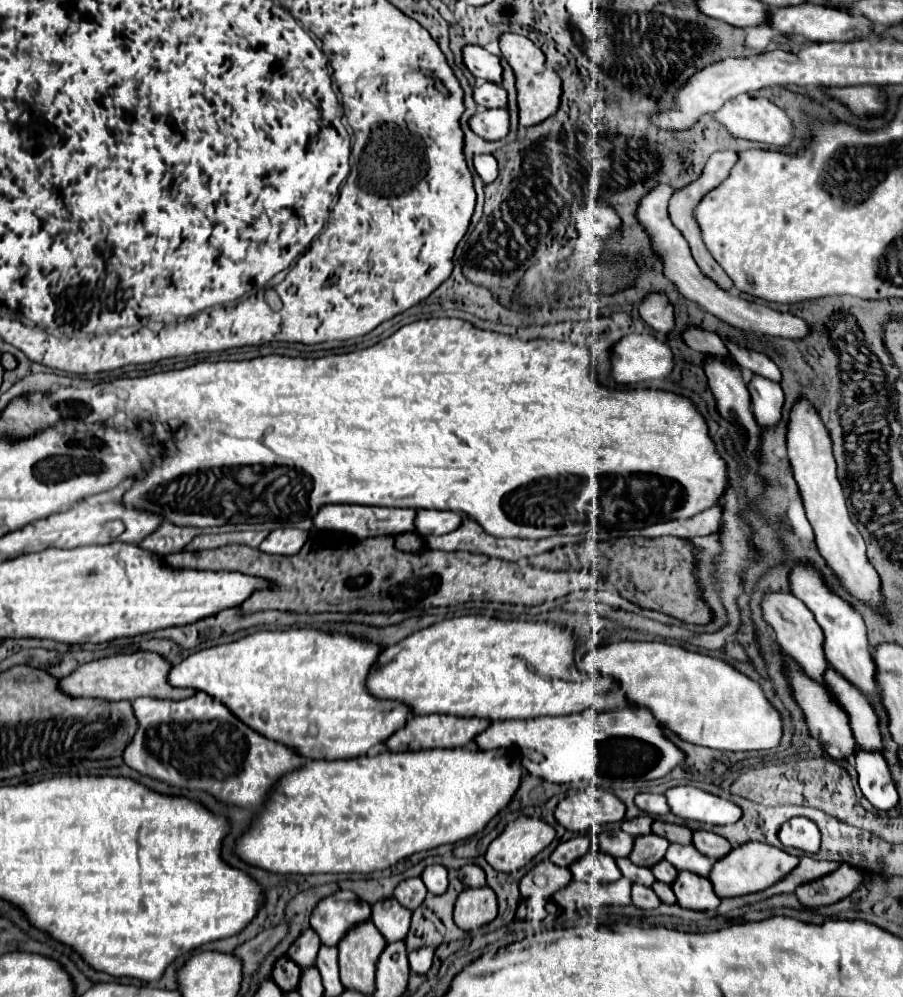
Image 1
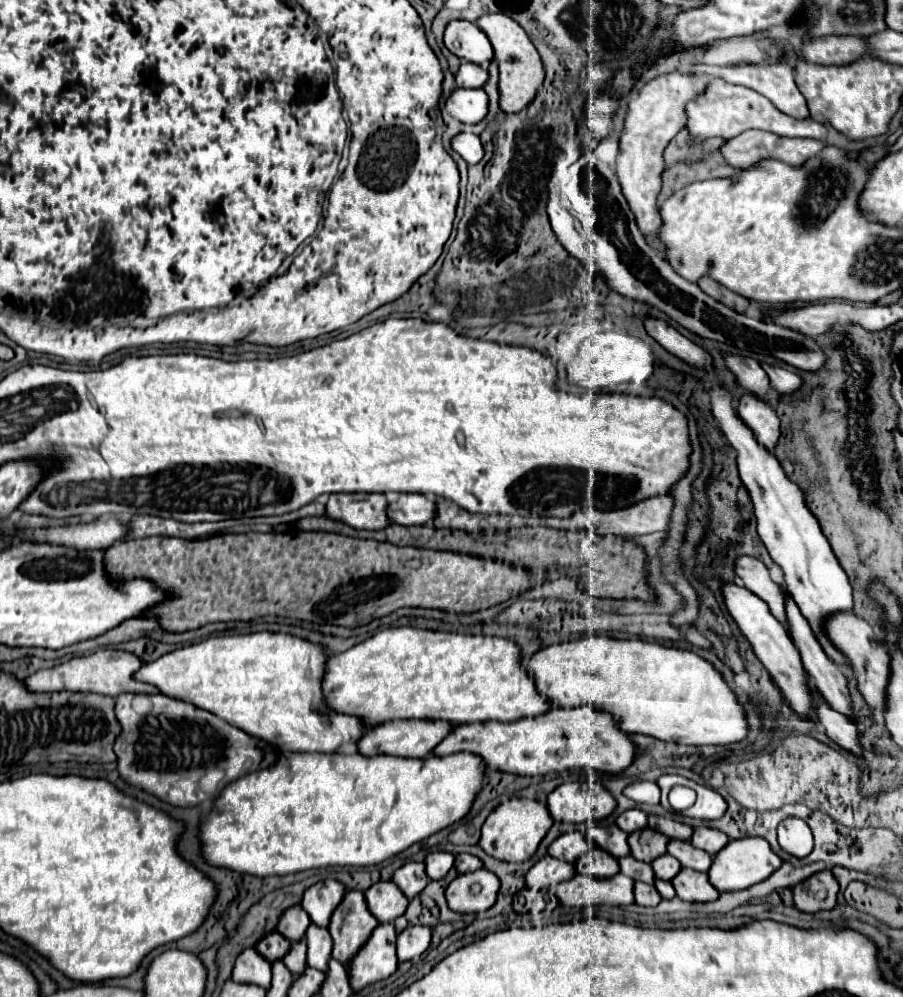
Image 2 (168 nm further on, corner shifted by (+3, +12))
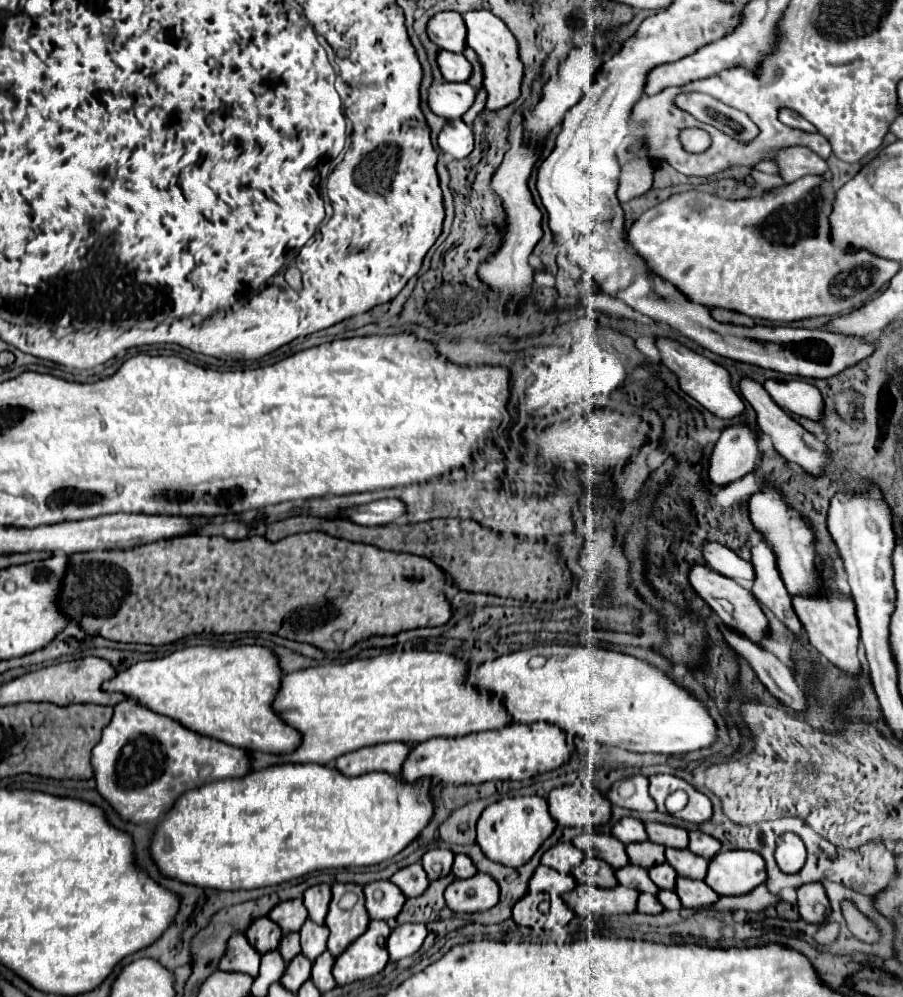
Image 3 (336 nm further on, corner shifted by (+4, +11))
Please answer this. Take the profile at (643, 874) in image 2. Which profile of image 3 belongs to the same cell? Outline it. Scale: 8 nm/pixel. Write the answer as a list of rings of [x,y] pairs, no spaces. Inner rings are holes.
[[[628,864],[628,866],[620,868],[620,870],[616,870],[614,874],[616,874],[616,878],[618,878],[618,882],[622,886],[632,886],[638,892],[648,892],[648,894],[654,894],[654,896],[658,894],[658,886],[648,878],[648,872],[644,868],[640,868],[640,866]]]

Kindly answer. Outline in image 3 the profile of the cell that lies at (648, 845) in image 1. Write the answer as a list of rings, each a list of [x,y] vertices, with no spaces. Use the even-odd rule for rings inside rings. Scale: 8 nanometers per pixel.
[[[636,842],[636,844],[628,844],[626,846],[626,854],[630,858],[630,864],[636,866],[644,866],[644,868],[652,868],[656,864],[664,864],[664,846],[660,844],[652,844],[652,842]]]

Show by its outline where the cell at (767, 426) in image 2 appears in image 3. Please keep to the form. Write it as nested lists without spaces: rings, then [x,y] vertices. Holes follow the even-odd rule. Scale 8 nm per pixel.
[[[746,426],[726,428],[710,454],[708,480],[714,486],[726,486],[754,470],[758,456],[756,434]]]

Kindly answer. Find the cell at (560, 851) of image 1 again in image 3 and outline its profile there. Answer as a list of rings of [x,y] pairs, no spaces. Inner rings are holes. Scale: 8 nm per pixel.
[[[570,842],[564,844],[556,844],[550,850],[544,852],[542,856],[542,864],[548,868],[554,868],[562,874],[570,874],[572,868],[580,866],[580,862],[584,860],[584,854]]]

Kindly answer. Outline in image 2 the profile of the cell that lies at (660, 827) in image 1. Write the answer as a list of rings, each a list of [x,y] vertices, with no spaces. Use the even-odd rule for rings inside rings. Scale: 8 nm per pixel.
[[[649,815],[649,827],[653,831],[665,833],[669,839],[681,839],[681,841],[689,841],[691,831],[693,831],[685,823],[679,823],[679,821],[667,819],[667,817],[659,817],[659,815]]]

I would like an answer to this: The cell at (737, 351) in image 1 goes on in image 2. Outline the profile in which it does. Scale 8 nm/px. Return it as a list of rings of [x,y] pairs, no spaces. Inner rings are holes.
[[[763,363],[763,369],[765,373],[769,375],[771,379],[771,387],[775,387],[779,393],[793,393],[797,387],[801,387],[801,377],[793,371],[787,371],[783,367],[777,367],[777,365],[769,365],[769,363]]]

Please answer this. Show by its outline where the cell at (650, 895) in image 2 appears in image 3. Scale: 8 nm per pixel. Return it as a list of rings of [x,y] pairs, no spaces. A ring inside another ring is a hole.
[[[640,894],[640,898],[638,898],[638,912],[642,912],[642,914],[660,914],[660,912],[664,912],[664,906],[660,906],[656,896]]]

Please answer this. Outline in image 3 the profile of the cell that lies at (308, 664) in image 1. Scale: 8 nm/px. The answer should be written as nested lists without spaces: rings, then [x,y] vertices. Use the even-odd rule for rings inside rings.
[[[192,646],[172,652],[170,656],[144,660],[130,666],[124,672],[118,672],[114,678],[104,682],[104,692],[124,692],[128,700],[138,702],[140,706],[148,706],[148,710],[156,710],[196,734],[208,734],[208,738],[216,738],[224,744],[232,744],[242,750],[260,750],[268,754],[286,754],[292,752],[300,734],[286,726],[272,712],[272,698],[278,692],[282,680],[282,672],[278,666],[278,658],[262,646],[238,646],[238,648],[212,648],[212,646]]]

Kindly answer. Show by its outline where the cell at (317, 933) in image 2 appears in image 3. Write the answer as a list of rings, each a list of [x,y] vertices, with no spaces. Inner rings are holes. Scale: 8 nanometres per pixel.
[[[306,920],[304,926],[300,928],[302,952],[310,960],[316,960],[326,950],[326,940],[328,940],[328,928],[326,926],[320,926],[312,920]]]

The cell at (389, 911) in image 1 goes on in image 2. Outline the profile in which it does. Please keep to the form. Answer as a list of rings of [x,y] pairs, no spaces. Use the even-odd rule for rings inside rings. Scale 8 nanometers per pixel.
[[[393,881],[375,883],[365,891],[365,899],[369,911],[375,915],[379,923],[393,923],[397,917],[405,913],[409,903],[409,899],[401,893],[401,889],[397,889]]]

